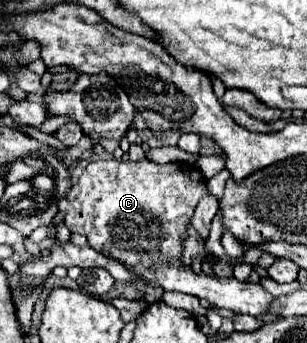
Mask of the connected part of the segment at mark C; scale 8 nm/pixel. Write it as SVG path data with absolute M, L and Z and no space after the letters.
M147 158L139 162L97 160L87 164L79 182L59 200L57 208L65 214L69 232L83 234L93 250L127 266L143 284L191 294L207 300L215 308L257 316L263 322L279 320L271 318L269 302L273 298L259 284L195 272L183 264L181 252L187 240L187 224L205 194L205 178L193 164L155 164Z

